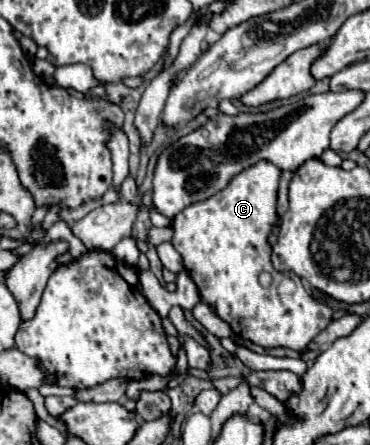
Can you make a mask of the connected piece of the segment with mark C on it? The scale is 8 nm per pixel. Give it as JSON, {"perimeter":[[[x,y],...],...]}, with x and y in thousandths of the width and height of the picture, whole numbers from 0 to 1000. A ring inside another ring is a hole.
{"perimeter":[[[697,362],[692,371],[659,380],[649,393],[638,393],[611,425],[584,434],[578,443],[508,461],[492,479],[481,479],[465,497],[470,510],[470,560],[492,573],[497,600],[524,627],[541,676],[568,685],[584,708],[611,721],[632,753],[681,766],[703,780],[778,780],[795,789],[816,789],[832,780],[832,771],[897,721],[897,690],[854,672],[822,640],[805,640],[805,658],[795,663],[757,663],[746,654],[746,640],[757,636],[757,613],[741,609],[730,591],[735,551],[724,546],[724,528],[751,506],[757,488],[746,483],[746,429],[751,429],[751,402],[757,380],[724,362]],[[708,609],[735,613],[741,636],[730,645],[708,645],[697,631],[697,618]]]}

